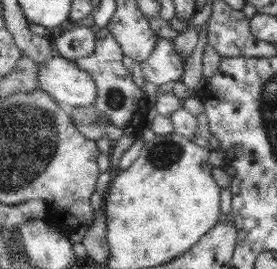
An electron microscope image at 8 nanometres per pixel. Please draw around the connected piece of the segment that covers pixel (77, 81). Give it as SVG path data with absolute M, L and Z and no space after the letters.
M60 54L37 68L40 88L61 106L72 109L95 104L99 96L95 79L86 70L81 70L75 61Z

